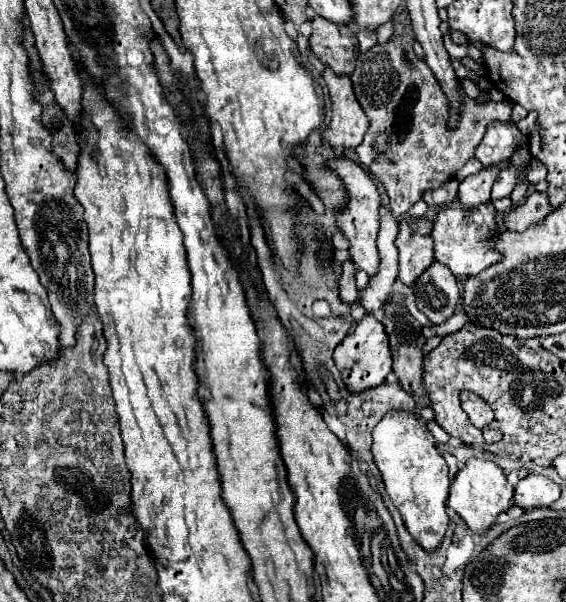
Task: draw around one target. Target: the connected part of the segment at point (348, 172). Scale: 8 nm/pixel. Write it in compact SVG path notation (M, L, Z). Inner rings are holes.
M333 158L327 160L325 164L329 170L337 172L337 176L343 180L345 190L347 190L347 204L335 212L335 220L337 220L337 228L341 230L341 234L349 240L349 252L351 252L351 260L357 264L357 268L363 268L367 274L377 270L379 264L379 256L377 256L377 246L375 246L375 238L377 238L377 228L379 228L379 190L375 186L375 182L369 178L369 174L355 164L349 158Z

